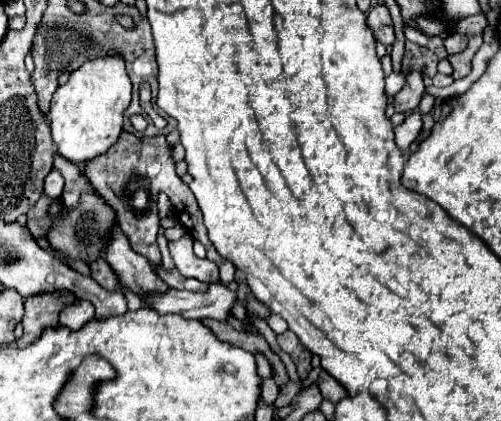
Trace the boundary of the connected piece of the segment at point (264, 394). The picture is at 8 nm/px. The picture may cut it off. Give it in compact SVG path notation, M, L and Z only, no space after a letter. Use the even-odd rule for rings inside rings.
M262 378L260 389L262 400L268 405L274 404L279 394L279 387L275 381L273 379Z

